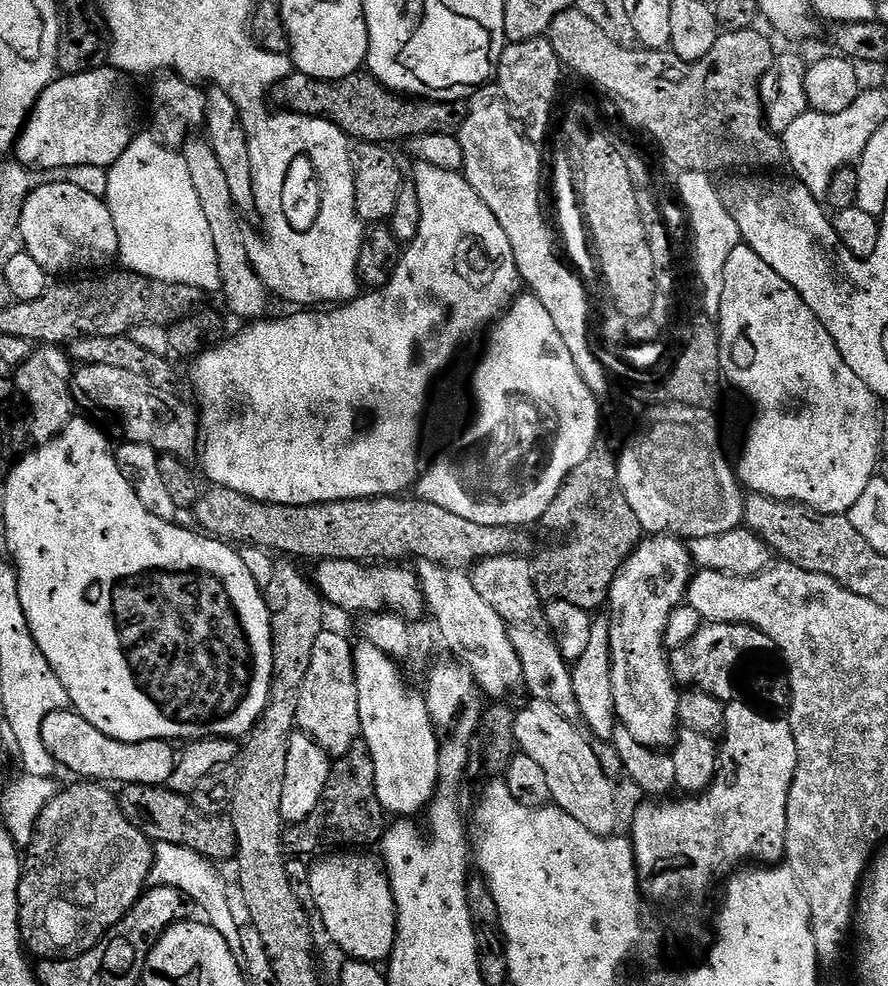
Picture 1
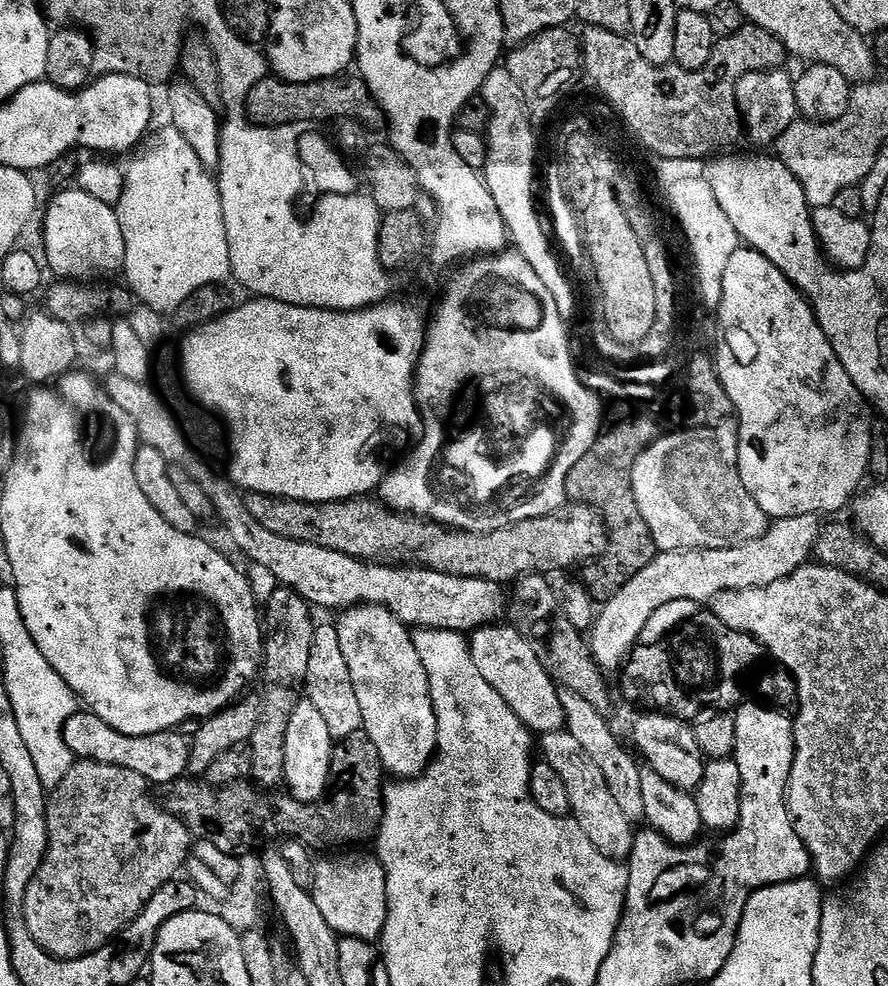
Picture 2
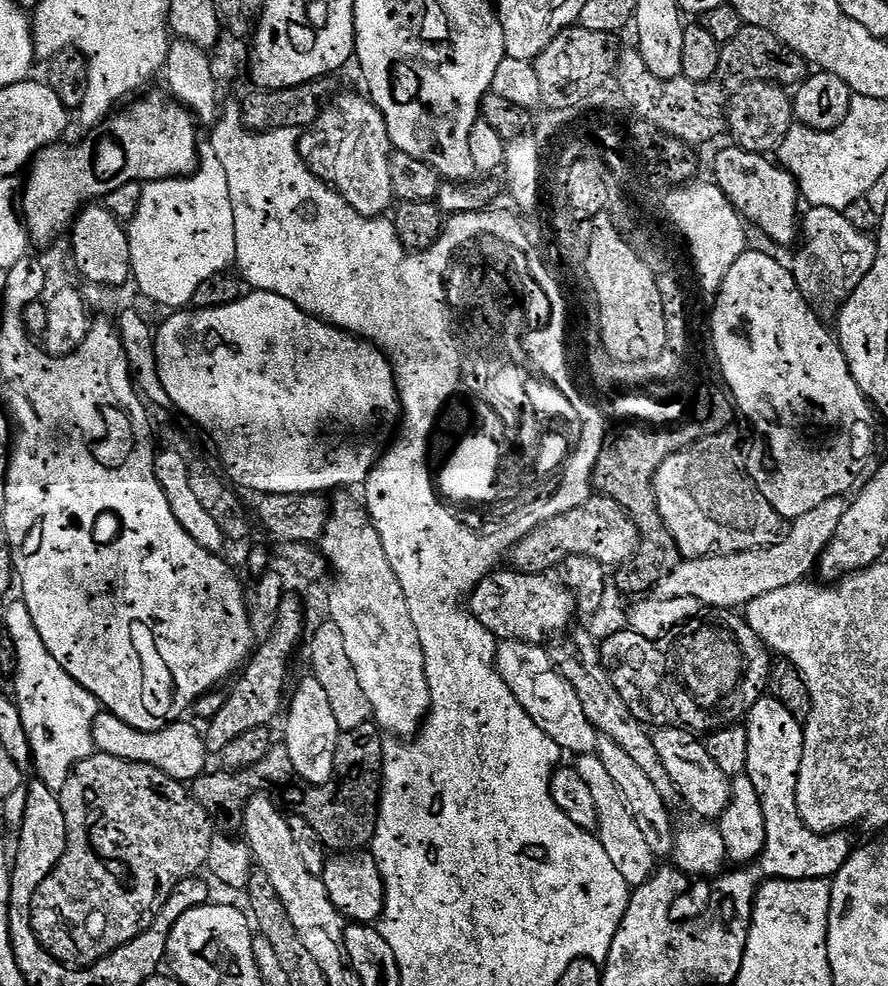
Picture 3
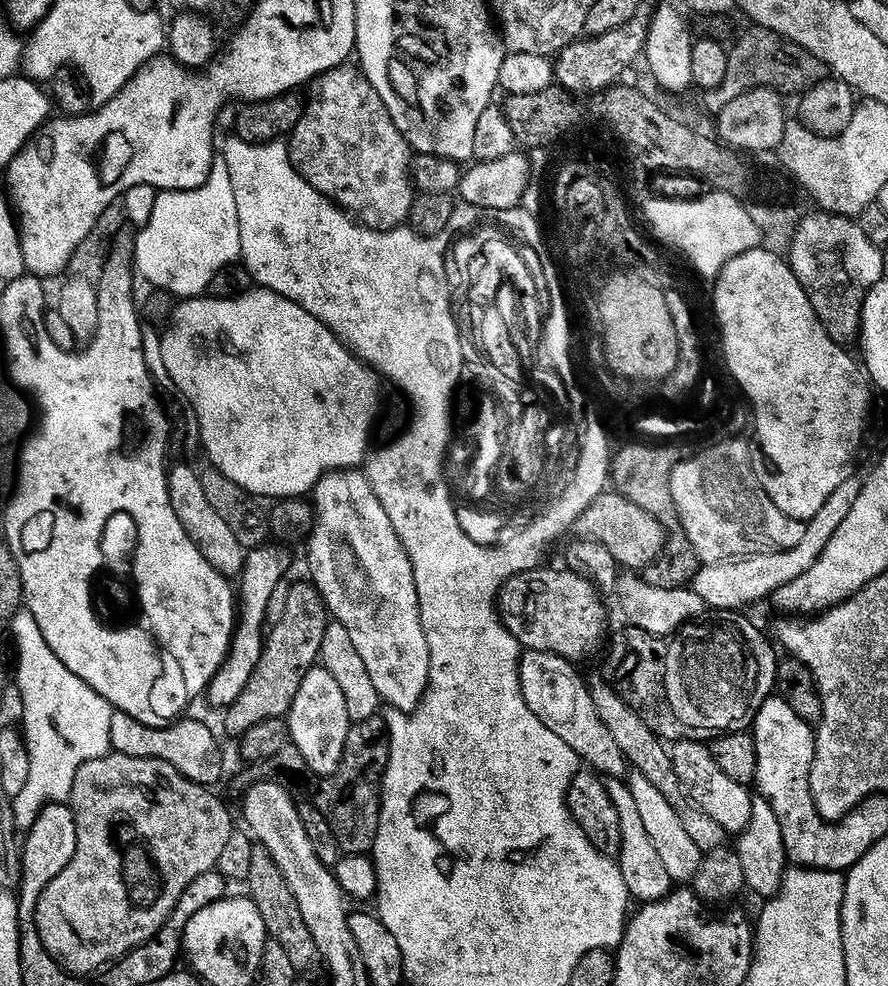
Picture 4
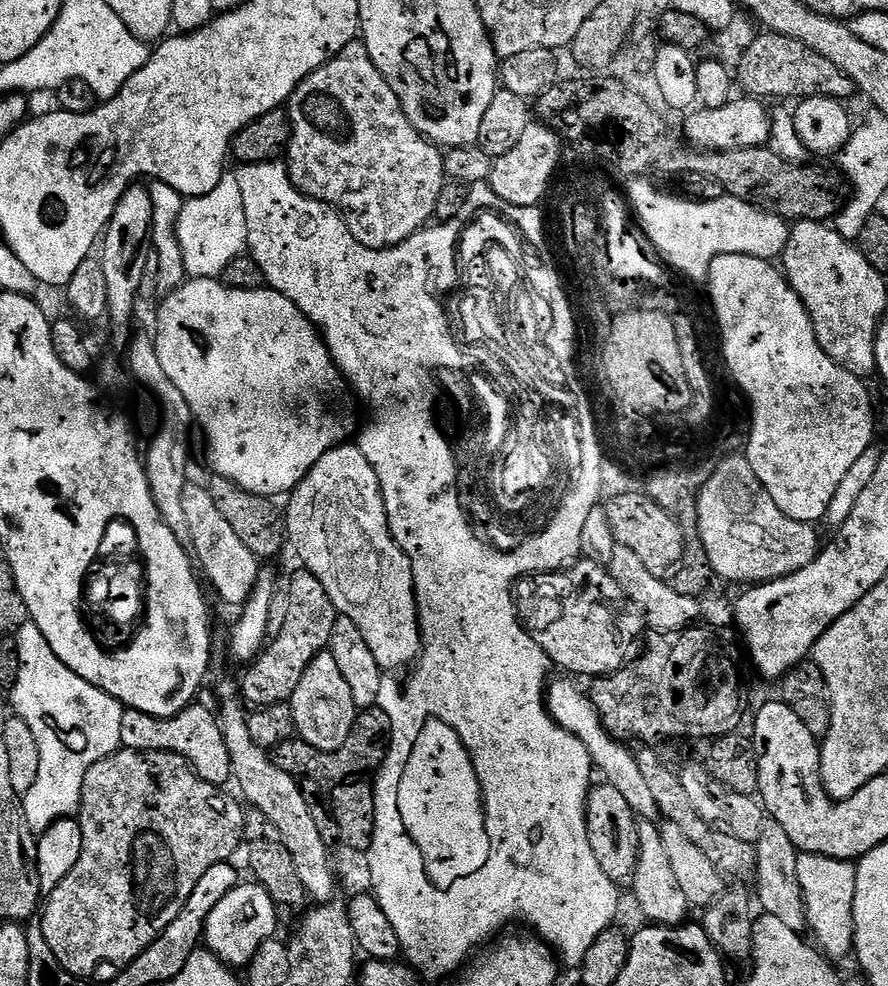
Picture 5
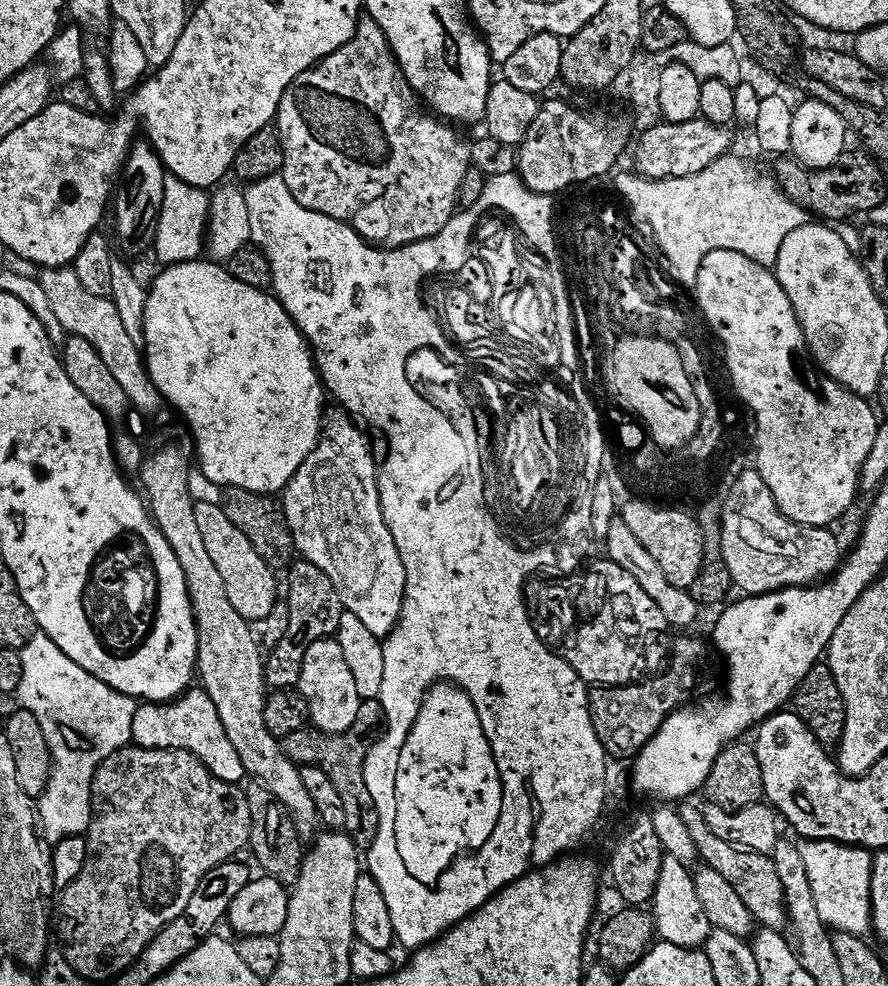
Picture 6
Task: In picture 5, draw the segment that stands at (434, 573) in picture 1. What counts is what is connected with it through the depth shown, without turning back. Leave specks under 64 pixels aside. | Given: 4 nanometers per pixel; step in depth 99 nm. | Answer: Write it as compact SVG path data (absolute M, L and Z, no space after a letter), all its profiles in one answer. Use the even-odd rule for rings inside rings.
M564 678L568 680L556 680L553 679L549 683L546 689L546 703L548 706L548 713L560 723L560 725L566 730L570 730L570 734L574 734L574 738L578 738L586 750L590 750L590 756L592 758L592 763L598 769L603 779L610 786L614 786L614 790L618 790L622 793L622 798L626 798L626 802L630 802L630 806L635 810L637 817L655 821L657 817L661 815L660 808L654 802L654 794L650 791L650 786L646 783L645 776L642 775L642 769L638 766L636 761L636 752L633 751L627 743L615 740L614 737L604 728L604 723L602 718L598 714L598 710L592 705L591 695L587 691L584 692L579 688L577 681L572 678Z

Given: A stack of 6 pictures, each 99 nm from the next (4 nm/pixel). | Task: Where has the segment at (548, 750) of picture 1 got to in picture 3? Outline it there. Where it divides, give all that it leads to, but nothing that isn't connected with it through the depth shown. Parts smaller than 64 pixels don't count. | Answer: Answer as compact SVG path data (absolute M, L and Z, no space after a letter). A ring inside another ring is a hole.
M595 754L579 757L575 762L576 775L582 778L582 782L586 782L586 786L590 786L594 806L598 806L598 835L606 855L610 858L610 862L614 862L618 874L626 878L628 885L644 884L651 878L652 873L657 871L658 857L650 850L642 830L638 830L638 822L634 822L628 803L622 798L618 786L614 786L614 778L610 778L606 766L602 766L600 757Z

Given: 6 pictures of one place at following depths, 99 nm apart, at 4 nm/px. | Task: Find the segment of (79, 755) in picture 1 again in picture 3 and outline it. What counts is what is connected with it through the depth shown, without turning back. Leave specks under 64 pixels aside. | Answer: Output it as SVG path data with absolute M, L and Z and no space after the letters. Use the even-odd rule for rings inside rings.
M101 710L92 727L92 742L95 751L110 754L110 758L122 758L126 762L142 762L146 766L162 770L162 774L170 774L170 778L191 782L209 771L210 753L205 733L201 729L199 732L195 728L197 727L195 723L184 723L173 722L153 732L138 730L122 722L122 718L118 718L114 713Z

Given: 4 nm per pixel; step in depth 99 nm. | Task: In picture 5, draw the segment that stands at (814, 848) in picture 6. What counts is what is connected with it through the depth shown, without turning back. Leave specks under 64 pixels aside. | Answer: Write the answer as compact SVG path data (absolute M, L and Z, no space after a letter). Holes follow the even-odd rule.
M801 852L798 855L798 880L804 892L804 906L808 909L808 928L816 931L816 940L828 956L844 956L853 951L854 892L856 864L835 860L818 854Z

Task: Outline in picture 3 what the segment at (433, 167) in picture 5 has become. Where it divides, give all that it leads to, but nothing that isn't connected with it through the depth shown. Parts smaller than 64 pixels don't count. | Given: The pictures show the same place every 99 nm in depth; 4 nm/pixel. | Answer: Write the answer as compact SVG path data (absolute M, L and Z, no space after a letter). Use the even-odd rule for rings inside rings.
M344 92L333 95L320 110L320 116L316 119L314 133L316 140L312 140L303 149L302 155L312 172L323 180L325 184L333 187L340 196L358 214L363 216L383 217L388 207L391 209L394 204L392 195L392 183L390 182L390 157L394 151L392 139L388 133L388 127L384 121L384 115L378 110L367 95L359 96L356 92Z

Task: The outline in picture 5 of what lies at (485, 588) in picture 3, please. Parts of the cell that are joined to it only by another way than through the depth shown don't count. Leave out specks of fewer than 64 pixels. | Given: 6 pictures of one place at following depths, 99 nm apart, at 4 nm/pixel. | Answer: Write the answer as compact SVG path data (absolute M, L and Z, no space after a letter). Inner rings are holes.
M585 558L563 571L541 571L517 580L514 595L520 622L534 642L546 650L557 669L565 668L565 673L576 678L617 672L633 659L636 639L646 629L645 613L628 597L611 571ZM610 584L614 588L604 588Z

